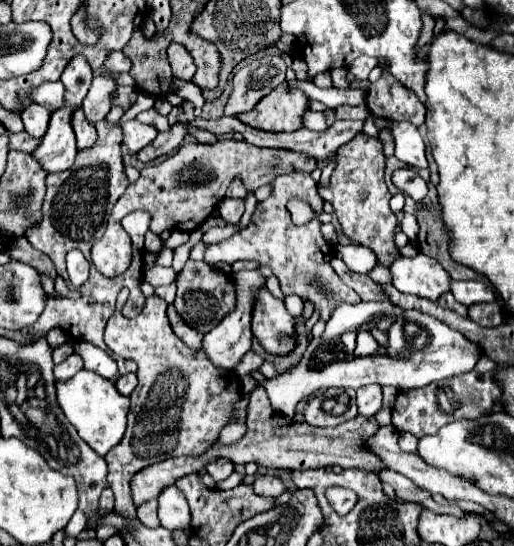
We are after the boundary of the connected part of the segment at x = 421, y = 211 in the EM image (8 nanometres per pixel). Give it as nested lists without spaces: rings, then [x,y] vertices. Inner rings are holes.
[[[421,171],[421,177],[429,183],[427,197],[421,203],[407,197],[407,203],[403,209],[405,213],[411,213],[417,217],[419,251],[433,257],[437,263],[441,263],[441,267],[451,275],[451,279],[465,279],[465,281],[477,279],[489,285],[489,281],[481,279],[481,275],[477,275],[475,271],[469,271],[467,267],[461,267],[459,263],[453,263],[453,259],[449,259],[449,235],[445,235],[445,229],[441,227],[441,209],[437,207],[437,189],[429,181],[429,171]]]

